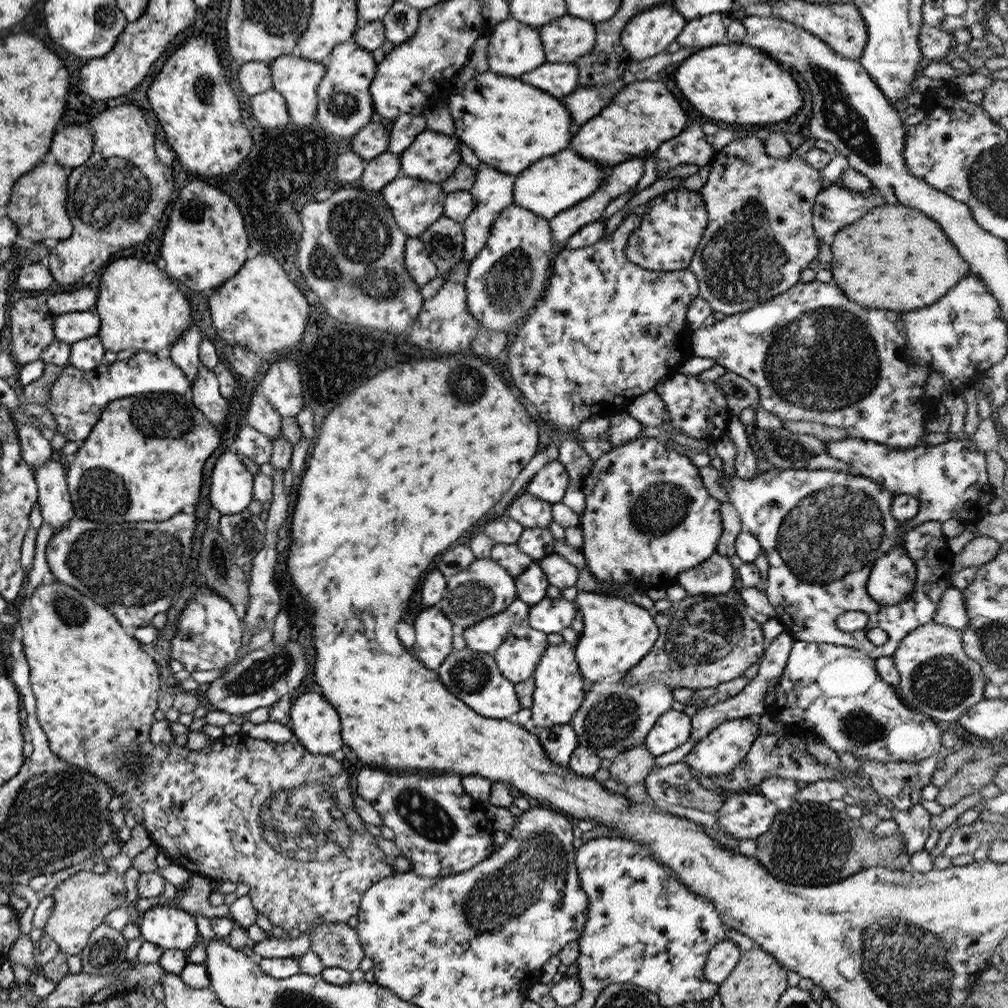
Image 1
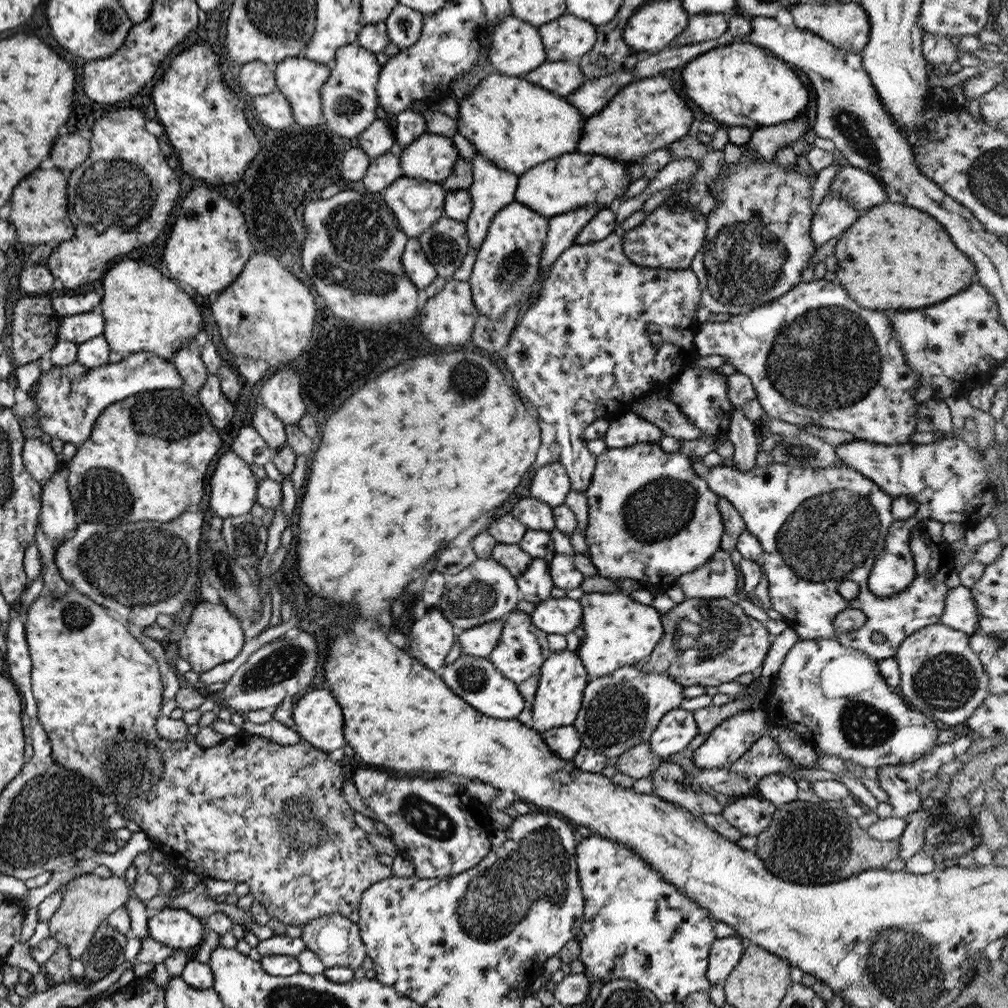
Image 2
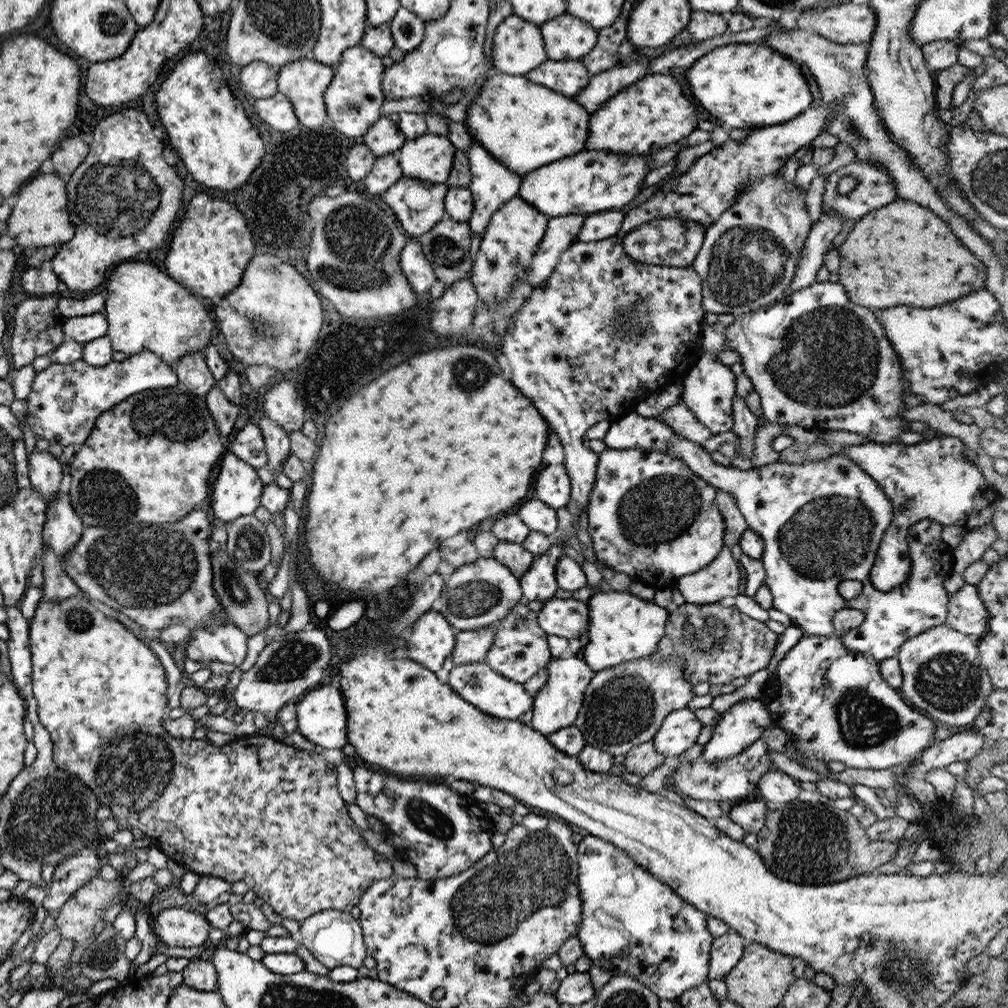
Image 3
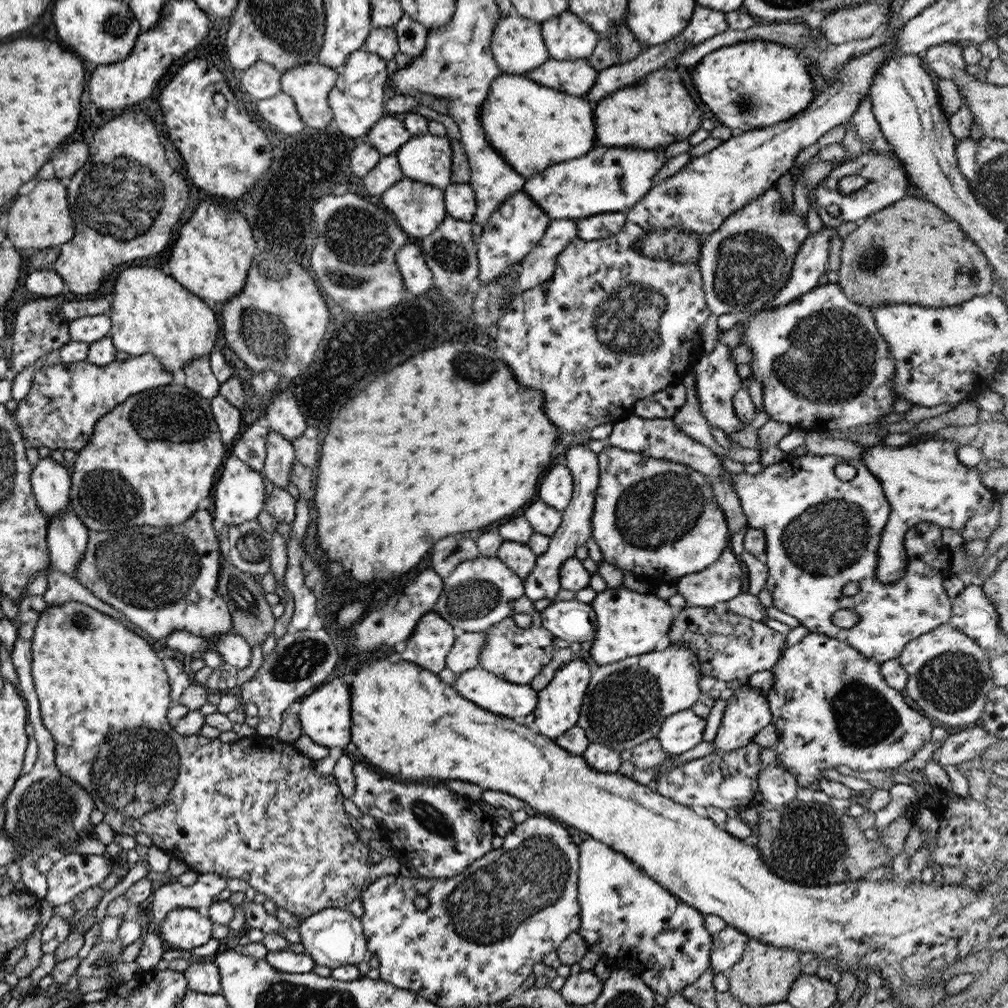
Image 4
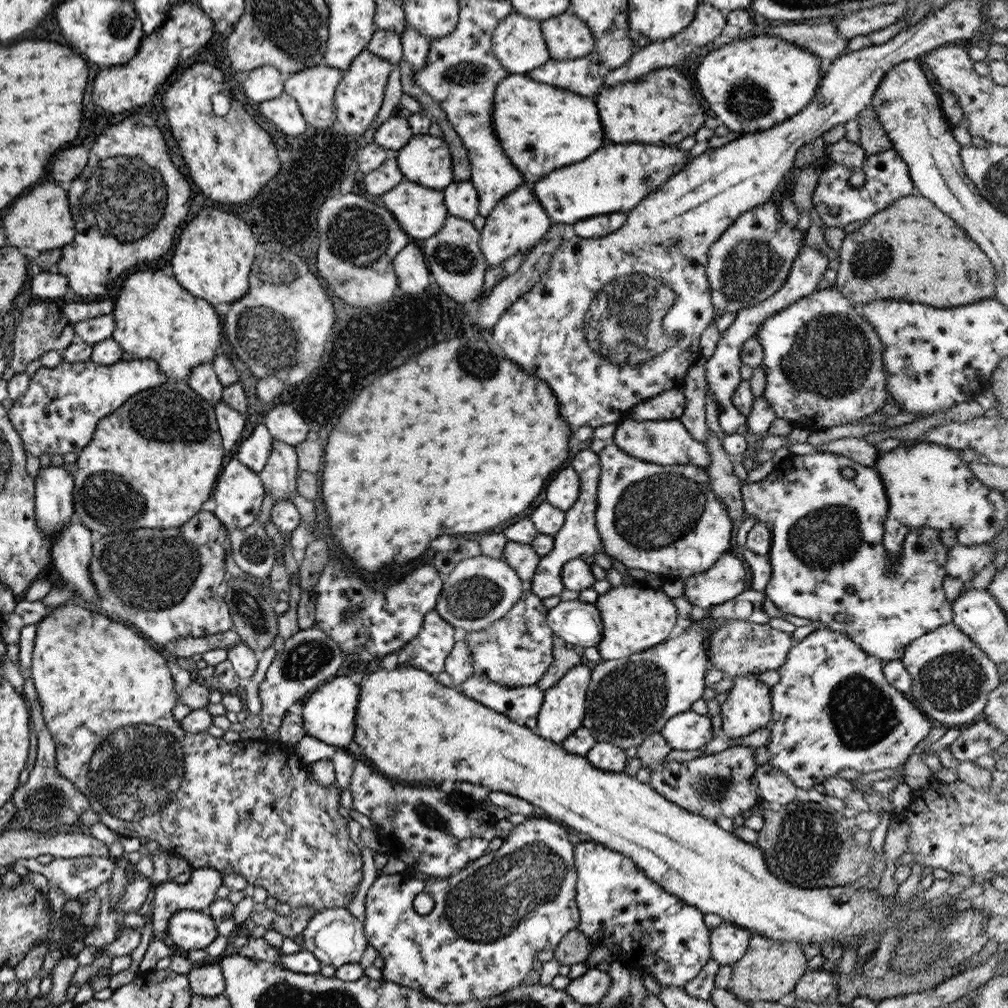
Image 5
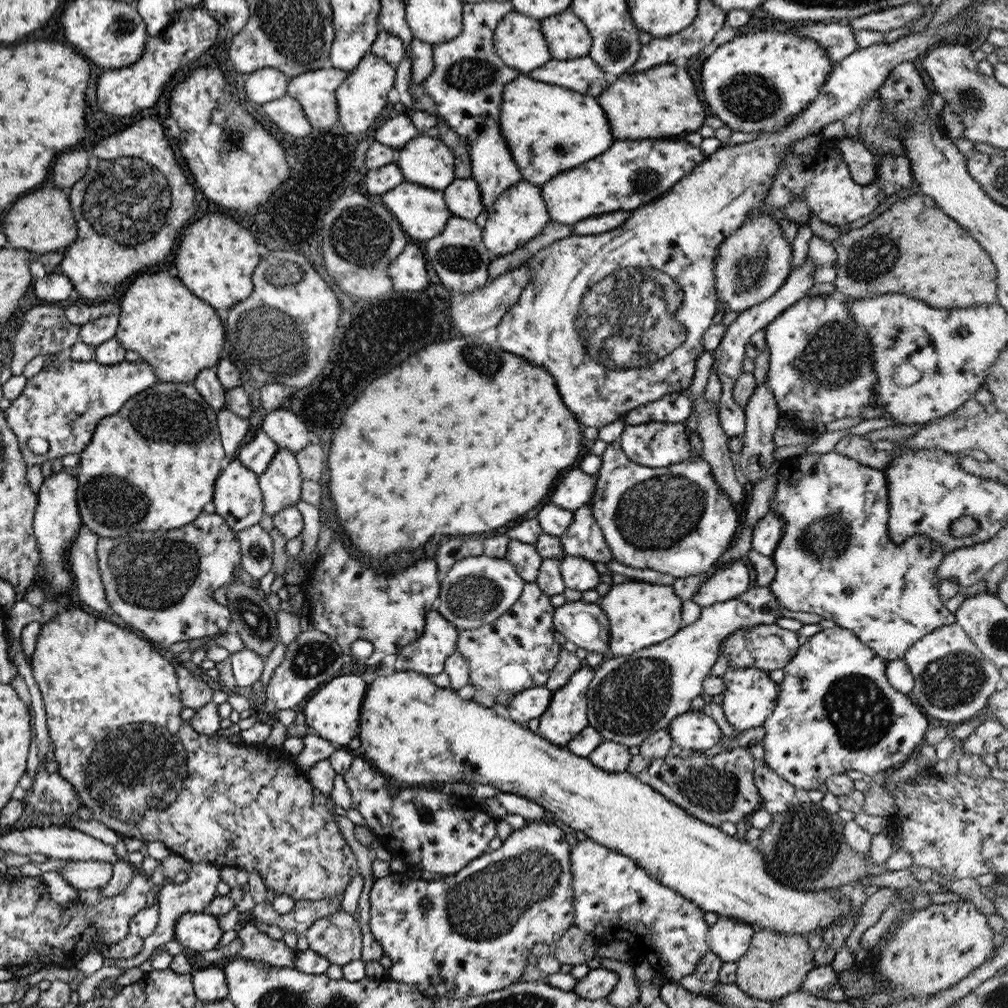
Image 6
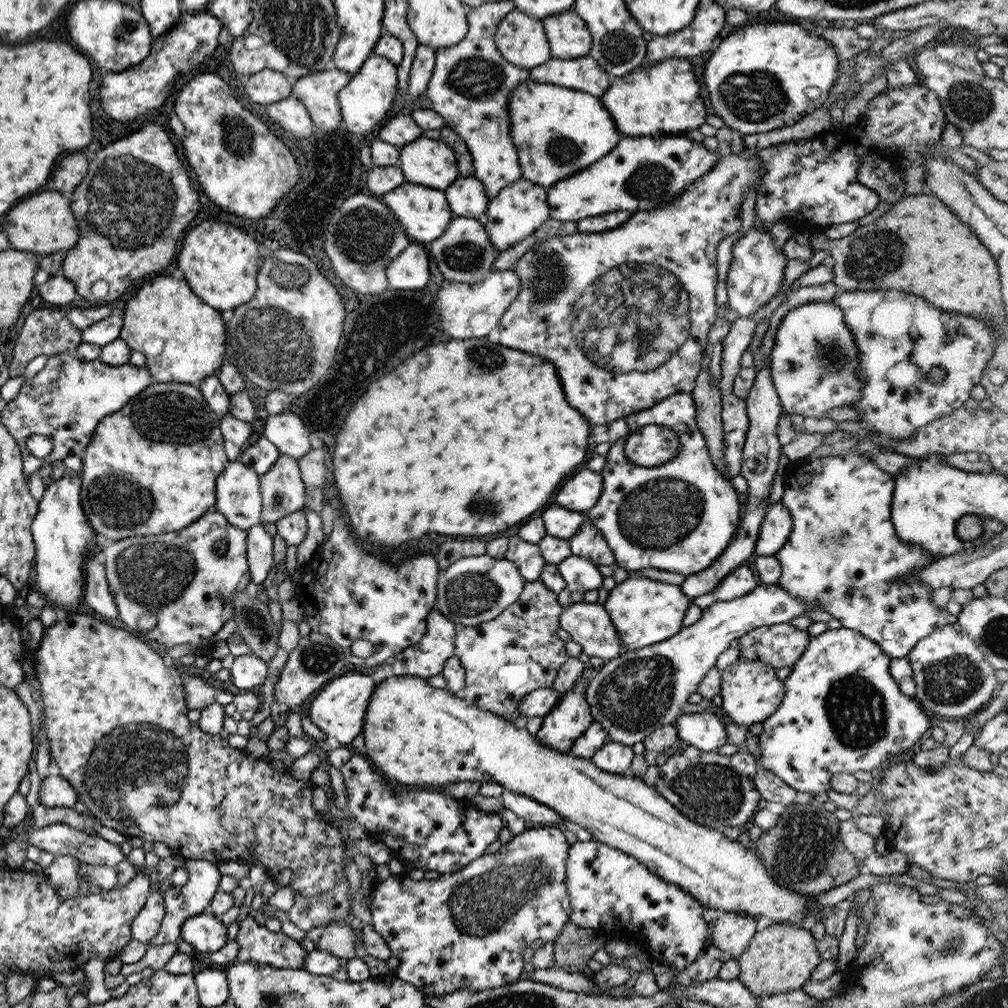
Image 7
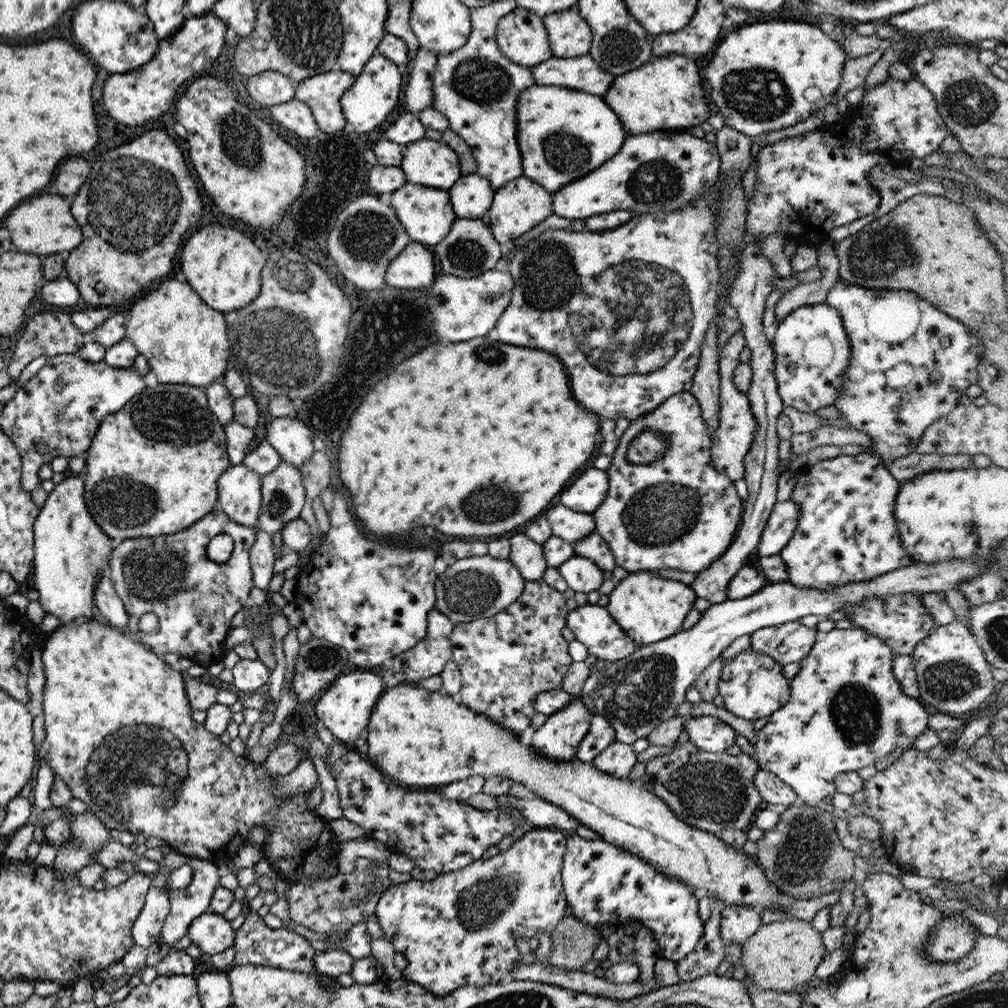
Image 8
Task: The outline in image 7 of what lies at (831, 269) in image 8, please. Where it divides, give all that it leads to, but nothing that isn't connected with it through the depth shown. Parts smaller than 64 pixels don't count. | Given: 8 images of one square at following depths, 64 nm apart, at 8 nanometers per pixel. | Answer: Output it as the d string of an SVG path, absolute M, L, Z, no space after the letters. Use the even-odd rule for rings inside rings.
M832 280L822 285L804 286L793 290L789 298L783 302L774 312L769 320L769 328L759 349L752 353L755 371L762 371L766 359L771 358L773 342L776 337L776 330L782 317L795 306L806 304L807 302L828 302L840 291L839 286Z

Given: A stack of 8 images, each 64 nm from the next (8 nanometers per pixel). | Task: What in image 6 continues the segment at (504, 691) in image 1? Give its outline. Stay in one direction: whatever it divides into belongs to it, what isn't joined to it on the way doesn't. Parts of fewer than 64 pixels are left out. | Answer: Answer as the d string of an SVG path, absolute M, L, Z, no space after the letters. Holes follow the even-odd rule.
M545 686L528 688L512 696L512 702L506 712L508 719L525 725L528 721L544 715L552 700L552 691Z

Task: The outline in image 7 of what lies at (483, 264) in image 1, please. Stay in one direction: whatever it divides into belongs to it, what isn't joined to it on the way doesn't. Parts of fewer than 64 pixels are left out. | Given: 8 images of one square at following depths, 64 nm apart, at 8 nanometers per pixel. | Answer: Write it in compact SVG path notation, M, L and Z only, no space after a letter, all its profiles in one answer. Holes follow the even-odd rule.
M520 178L500 189L500 193L490 200L485 214L488 216L485 225L488 240L501 252L532 235L551 218L547 190L532 181Z

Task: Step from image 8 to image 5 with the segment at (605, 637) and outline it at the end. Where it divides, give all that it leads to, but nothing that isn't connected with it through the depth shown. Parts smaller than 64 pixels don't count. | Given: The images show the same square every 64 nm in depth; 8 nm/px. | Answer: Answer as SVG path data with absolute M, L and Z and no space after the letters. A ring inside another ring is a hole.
M580 599L560 601L547 612L547 625L556 636L563 638L566 643L582 647L595 646L601 641L603 635L603 622L595 603L585 603Z

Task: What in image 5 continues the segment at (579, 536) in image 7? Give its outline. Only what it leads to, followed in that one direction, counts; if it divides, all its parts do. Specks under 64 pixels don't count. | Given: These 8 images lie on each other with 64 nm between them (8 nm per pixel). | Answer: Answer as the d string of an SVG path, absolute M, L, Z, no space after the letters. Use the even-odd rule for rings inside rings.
M582 450L576 452L568 461L568 466L575 469L580 481L579 499L565 511L565 519L562 528L553 535L553 549L541 557L538 566L535 568L534 576L531 580L531 591L540 598L548 598L548 596L558 596L565 586L561 581L562 565L572 558L579 558L582 554L590 554L599 551L605 554L601 543L600 535L595 521L595 510L597 505L597 489L601 466L599 463L599 455L591 450Z

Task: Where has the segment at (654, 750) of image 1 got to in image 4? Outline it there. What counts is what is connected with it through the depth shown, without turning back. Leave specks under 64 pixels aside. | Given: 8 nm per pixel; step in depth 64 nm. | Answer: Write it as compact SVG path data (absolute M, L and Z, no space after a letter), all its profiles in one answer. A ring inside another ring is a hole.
M691 709L676 712L664 720L656 738L667 755L681 755L703 742L706 725Z

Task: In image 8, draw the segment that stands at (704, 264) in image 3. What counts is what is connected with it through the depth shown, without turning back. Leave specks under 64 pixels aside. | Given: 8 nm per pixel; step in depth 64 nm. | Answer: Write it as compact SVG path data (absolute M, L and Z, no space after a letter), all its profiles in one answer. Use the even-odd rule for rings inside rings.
M755 239L741 248L738 272L735 272L735 279L729 288L727 299L730 306L737 310L737 320L742 323L744 340L751 350L749 365L753 375L746 395L757 422L757 429L750 450L743 458L749 495L743 501L743 517L735 539L718 560L715 560L706 570L697 573L695 580L689 584L698 598L706 599L712 605L724 602L727 599L726 587L728 583L749 562L750 554L757 550L769 514L777 503L776 490L779 478L776 474L776 468L779 468L778 443L781 441L777 435L777 420L782 414L784 406L777 391L774 374L775 354L766 338L762 323L766 298L770 296L770 292L773 290L773 280L777 277L777 274L774 272L774 266L770 264L770 260L762 256L762 252L760 252L762 250L761 243L760 240Z

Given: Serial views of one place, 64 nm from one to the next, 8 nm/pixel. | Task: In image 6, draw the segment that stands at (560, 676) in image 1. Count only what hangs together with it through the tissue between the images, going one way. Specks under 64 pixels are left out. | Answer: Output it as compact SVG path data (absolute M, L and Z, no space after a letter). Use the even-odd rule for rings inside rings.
M590 666L580 667L560 690L552 691L552 700L550 700L548 710L544 712L543 716L540 716L538 736L548 740L550 744L566 748L570 740L576 738L589 726L588 704L585 695L593 680L593 672Z

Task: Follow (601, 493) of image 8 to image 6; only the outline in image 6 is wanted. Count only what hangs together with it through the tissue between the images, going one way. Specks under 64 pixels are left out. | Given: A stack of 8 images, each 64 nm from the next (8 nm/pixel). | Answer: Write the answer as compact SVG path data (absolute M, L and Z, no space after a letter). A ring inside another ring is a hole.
M570 468L558 478L552 488L550 502L560 508L575 511L581 506L592 503L596 492L597 475L582 472L579 468Z

